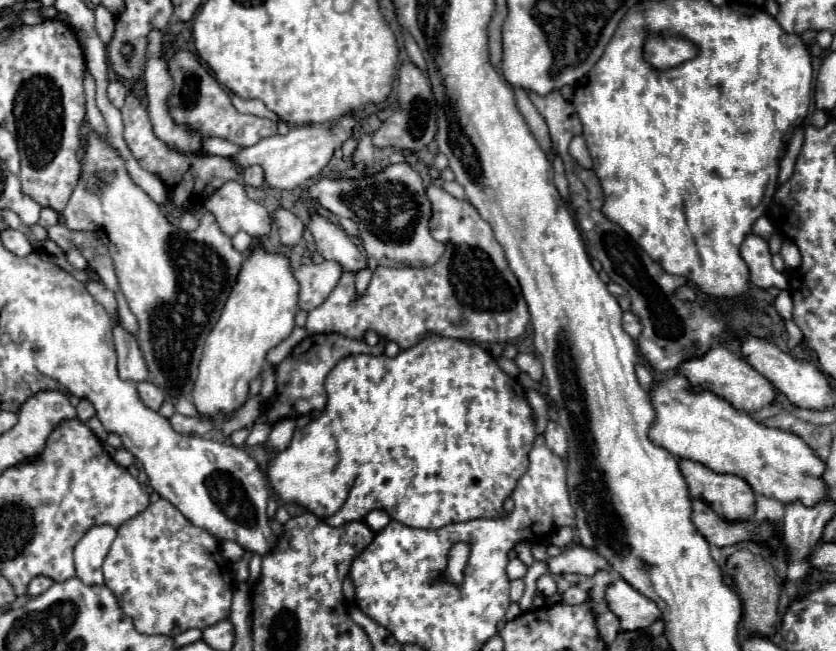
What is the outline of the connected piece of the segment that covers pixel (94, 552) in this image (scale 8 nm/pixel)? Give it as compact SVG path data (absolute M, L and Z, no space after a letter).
M93 526L75 546L75 570L83 584L103 584L101 564L117 536L113 526Z

